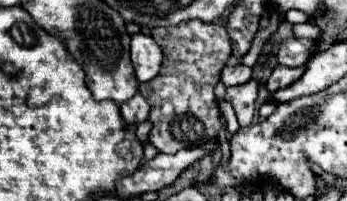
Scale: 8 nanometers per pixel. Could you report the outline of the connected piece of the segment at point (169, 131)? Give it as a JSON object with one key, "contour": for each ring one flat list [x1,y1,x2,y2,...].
{"contour":[[187,20,169,28,153,28,151,38,163,50,163,66,159,74,139,86,141,96,145,96,151,106,151,144,161,154,173,154,181,148,201,148,207,142,217,140,223,124,213,90,219,84,227,58,231,56,227,30,219,24]]}

